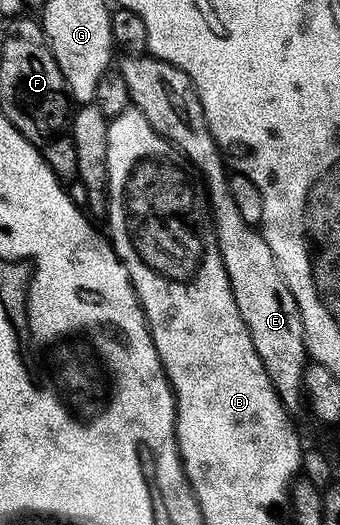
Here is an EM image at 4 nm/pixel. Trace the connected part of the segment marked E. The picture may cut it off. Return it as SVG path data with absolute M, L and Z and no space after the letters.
M128 54L123 59L118 64L118 70L122 78L126 78L132 107L144 115L146 122L154 126L159 136L171 142L172 147L188 161L202 181L222 266L226 270L238 314L242 314L242 322L246 322L250 342L254 342L254 350L258 350L258 358L262 358L262 366L266 366L266 374L280 403L287 412L296 414L306 404L304 369L310 360L308 346L304 343L300 307L263 231L242 218L234 202L234 194L230 194L230 172L226 167L226 157L212 137L202 102L198 98L198 90L181 68L165 60L158 60L151 54Z

